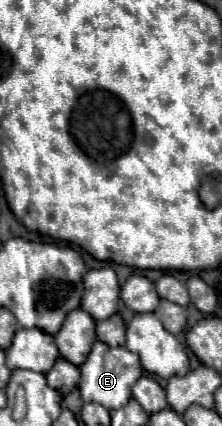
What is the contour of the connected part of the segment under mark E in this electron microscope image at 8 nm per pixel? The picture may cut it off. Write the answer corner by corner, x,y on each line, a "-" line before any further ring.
100,340
94,342
94,348
90,352
90,356
86,358
86,362
80,366
80,394
84,402
98,402
108,410
114,408
122,408
122,404
128,404
130,396
132,396
132,384
144,374
138,356
134,356
130,350
126,350
124,346
108,346

